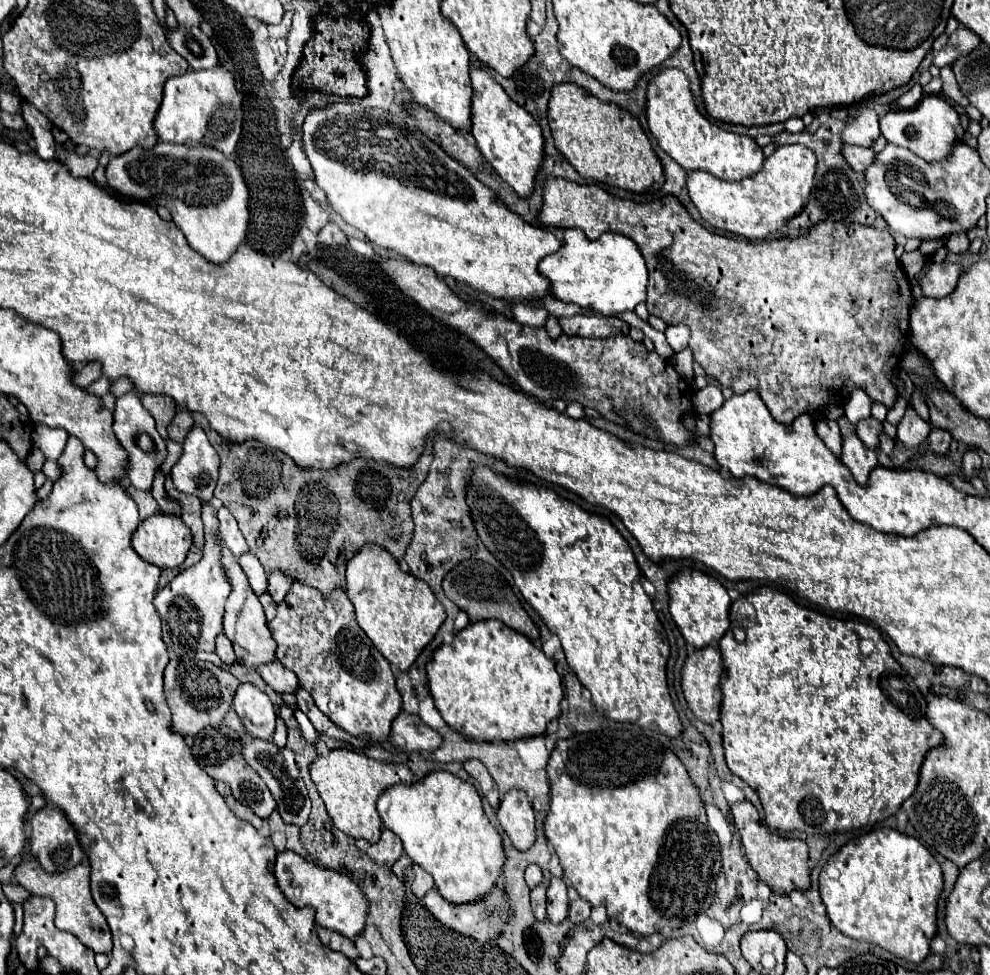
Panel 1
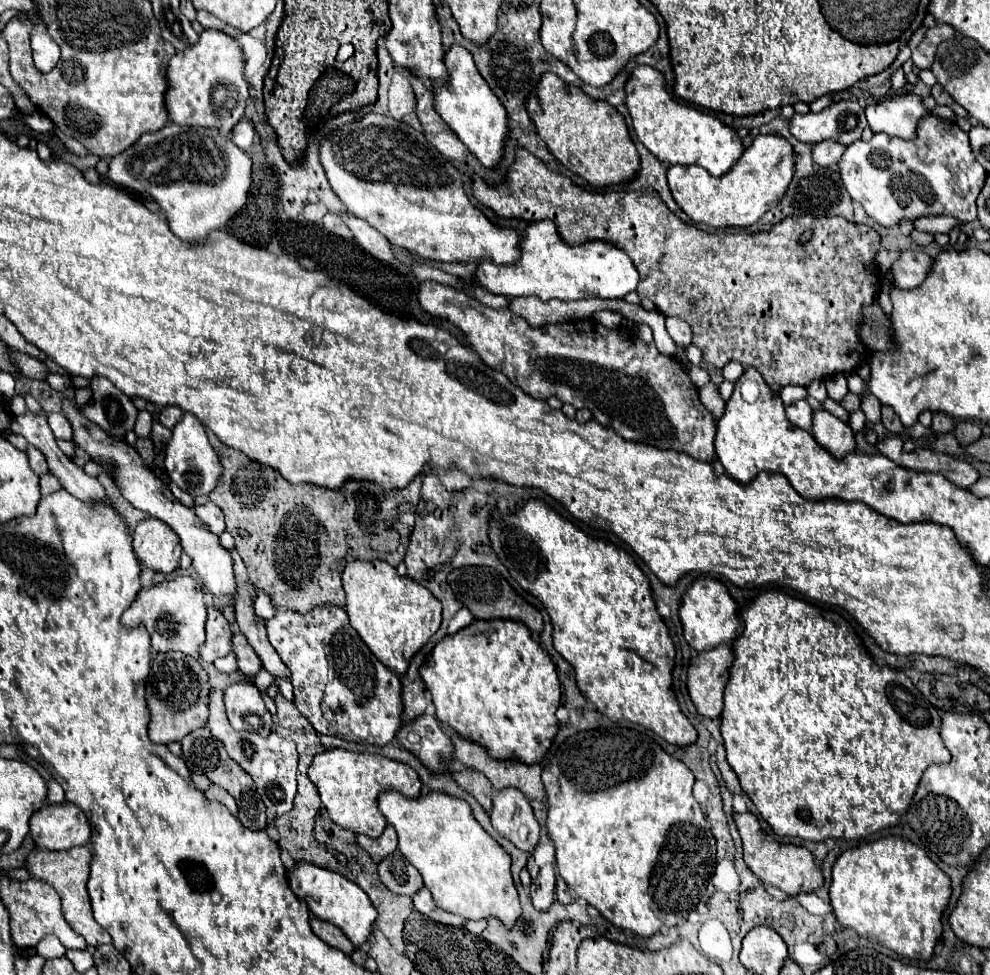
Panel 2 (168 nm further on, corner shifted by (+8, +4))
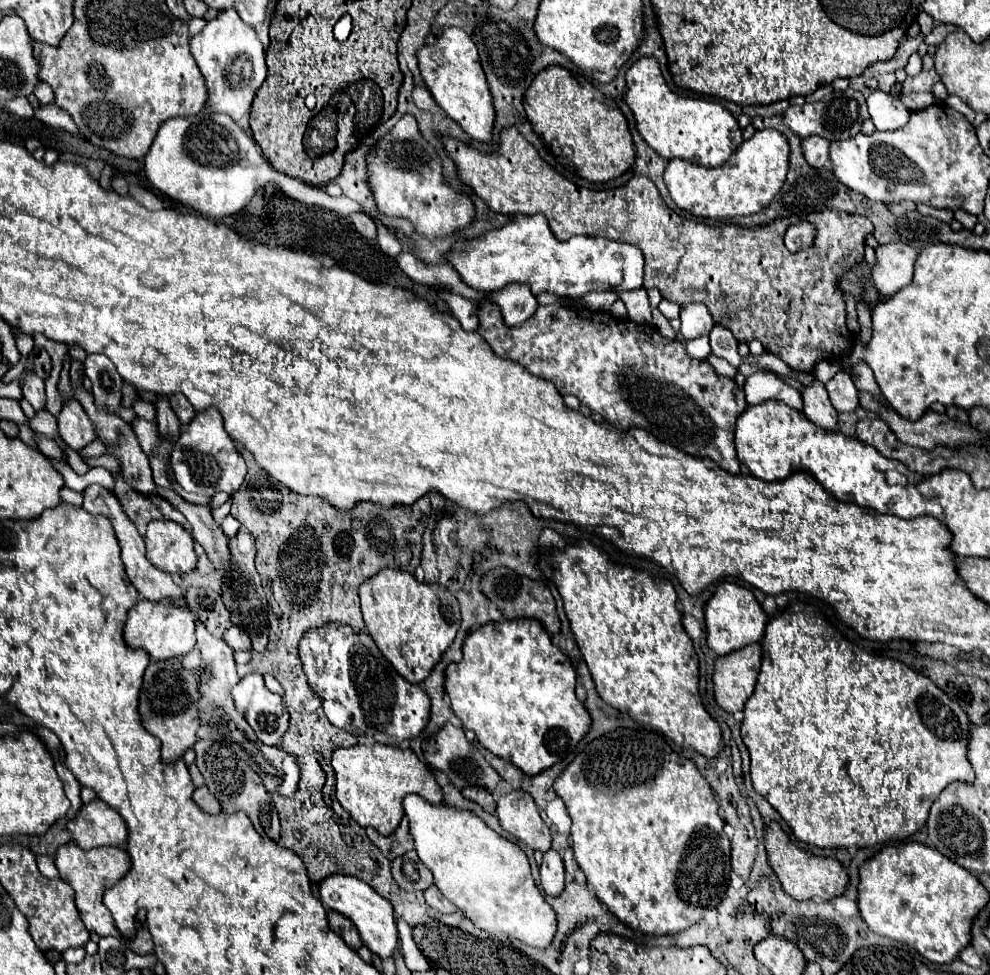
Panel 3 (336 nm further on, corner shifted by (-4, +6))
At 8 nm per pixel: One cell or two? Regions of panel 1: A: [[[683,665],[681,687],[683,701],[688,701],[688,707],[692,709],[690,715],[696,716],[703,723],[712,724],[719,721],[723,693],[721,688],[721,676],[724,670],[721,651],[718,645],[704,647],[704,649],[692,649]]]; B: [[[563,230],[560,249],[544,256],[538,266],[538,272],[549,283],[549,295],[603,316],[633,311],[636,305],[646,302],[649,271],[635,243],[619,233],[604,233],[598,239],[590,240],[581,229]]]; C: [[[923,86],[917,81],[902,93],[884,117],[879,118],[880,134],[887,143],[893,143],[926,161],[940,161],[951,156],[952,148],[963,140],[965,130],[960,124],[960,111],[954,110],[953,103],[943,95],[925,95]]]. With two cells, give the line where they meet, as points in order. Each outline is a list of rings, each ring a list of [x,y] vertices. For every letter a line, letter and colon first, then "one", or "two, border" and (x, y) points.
A: one
B: one
C: two, border (923, 94), (912, 108), (896, 108)

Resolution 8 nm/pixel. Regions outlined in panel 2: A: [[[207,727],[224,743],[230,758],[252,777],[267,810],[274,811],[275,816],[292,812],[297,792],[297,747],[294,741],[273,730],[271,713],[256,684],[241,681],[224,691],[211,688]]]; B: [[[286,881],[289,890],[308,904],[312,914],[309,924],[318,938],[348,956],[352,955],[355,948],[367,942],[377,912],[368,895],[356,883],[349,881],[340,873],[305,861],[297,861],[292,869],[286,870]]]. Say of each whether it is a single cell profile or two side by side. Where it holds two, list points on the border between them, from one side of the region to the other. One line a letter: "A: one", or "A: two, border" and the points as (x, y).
A: two, border (223, 691), (225, 713), (233, 728), (264, 736), (272, 731)
B: two, border (312, 915), (334, 924), (355, 947)

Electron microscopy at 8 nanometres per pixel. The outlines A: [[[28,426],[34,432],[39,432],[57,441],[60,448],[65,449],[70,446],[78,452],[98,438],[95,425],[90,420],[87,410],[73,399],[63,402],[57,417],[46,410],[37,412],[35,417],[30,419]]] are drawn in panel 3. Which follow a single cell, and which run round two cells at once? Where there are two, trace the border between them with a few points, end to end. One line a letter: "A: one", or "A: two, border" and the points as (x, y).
A: two, border (57, 417), (57, 431), (66, 446)

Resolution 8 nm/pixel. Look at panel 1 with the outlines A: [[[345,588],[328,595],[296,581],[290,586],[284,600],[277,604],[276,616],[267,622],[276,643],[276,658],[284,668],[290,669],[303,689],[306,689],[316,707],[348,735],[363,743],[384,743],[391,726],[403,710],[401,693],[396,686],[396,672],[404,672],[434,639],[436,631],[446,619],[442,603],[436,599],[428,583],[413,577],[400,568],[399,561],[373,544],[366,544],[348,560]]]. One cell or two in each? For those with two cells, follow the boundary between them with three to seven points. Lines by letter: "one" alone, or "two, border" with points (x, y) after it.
A: two, border (344, 589), (345, 595), (353, 607), (357, 624), (373, 646), (396, 671)

